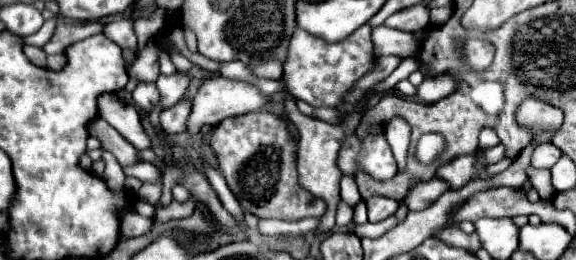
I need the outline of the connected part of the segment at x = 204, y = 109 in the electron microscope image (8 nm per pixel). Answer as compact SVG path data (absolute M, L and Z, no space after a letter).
M213 74L207 80L203 80L203 86L199 88L197 96L193 98L193 108L191 108L185 132L189 136L195 136L201 130L201 126L205 126L205 124L217 124L225 118L241 116L241 114L247 114L247 112L261 112L265 104L267 104L267 96L257 92L257 88L249 88L247 84L233 82L229 78Z

